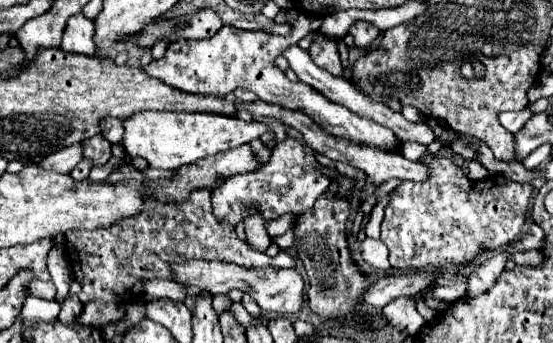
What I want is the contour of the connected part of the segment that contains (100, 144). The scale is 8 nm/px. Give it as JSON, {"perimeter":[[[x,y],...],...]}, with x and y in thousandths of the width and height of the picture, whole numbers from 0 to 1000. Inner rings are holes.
{"perimeter":[[[175,394],[175,399],[150,411],[150,434],[157,434],[154,458],[168,464],[175,481],[193,475],[193,464],[201,458],[201,417],[186,394]]]}

